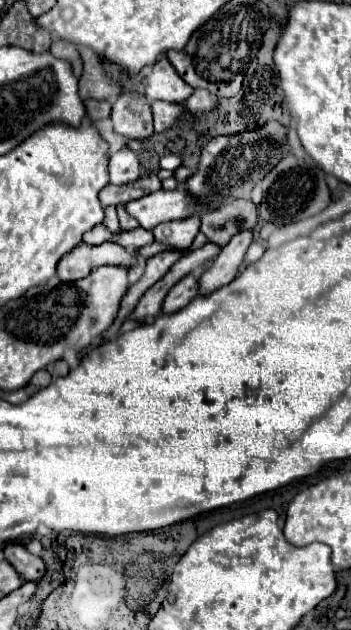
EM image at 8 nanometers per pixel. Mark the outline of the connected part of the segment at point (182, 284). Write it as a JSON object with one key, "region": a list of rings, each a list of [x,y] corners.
{"region":[[[188,274],[168,292],[168,296],[164,298],[164,304],[162,304],[162,312],[164,314],[178,312],[188,302],[192,302],[196,296],[198,296],[198,280],[192,274]]]}

